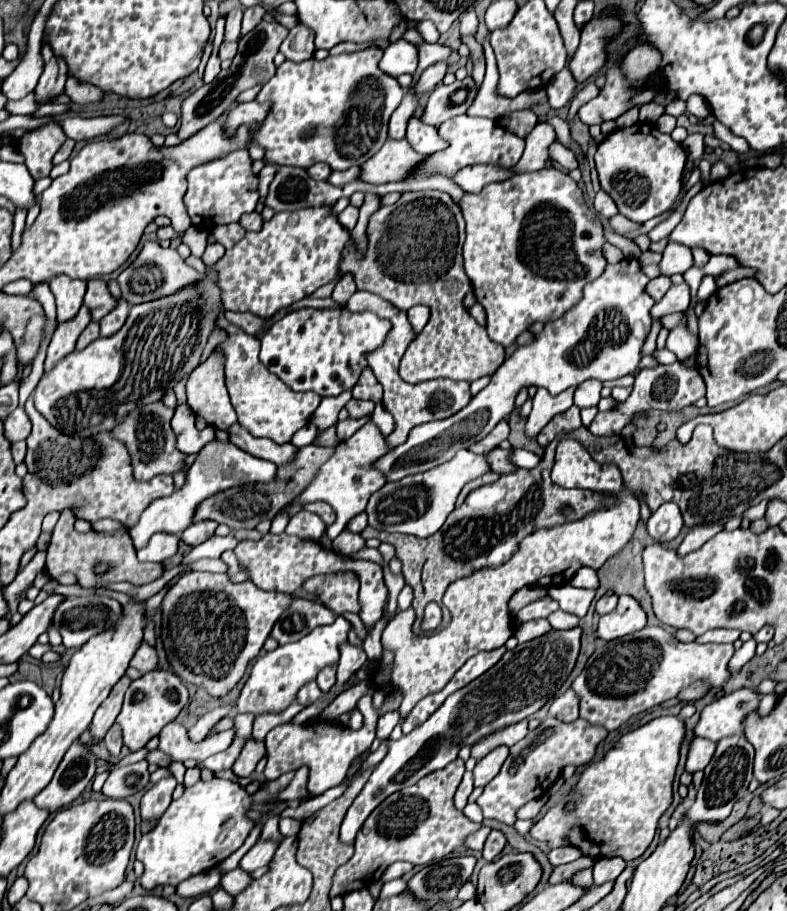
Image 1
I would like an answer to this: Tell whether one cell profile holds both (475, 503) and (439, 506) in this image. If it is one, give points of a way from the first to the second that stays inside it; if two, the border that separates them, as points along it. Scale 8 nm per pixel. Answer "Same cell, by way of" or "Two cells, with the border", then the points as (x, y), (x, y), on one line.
Two cells, with the border (386, 532), (409, 534), (418, 538), (433, 536), (444, 525), (450, 512), (455, 507)

